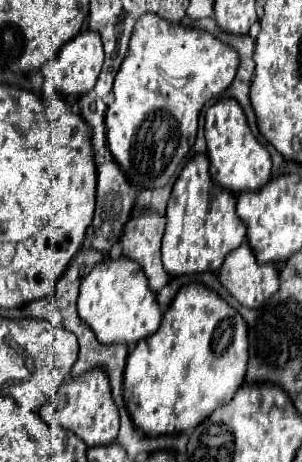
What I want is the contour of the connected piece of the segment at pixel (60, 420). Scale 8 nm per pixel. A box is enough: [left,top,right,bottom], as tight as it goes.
[39,368,119,446]

